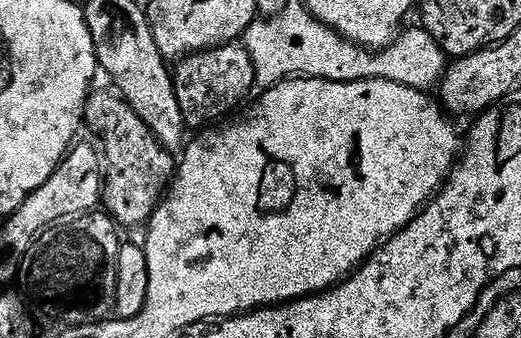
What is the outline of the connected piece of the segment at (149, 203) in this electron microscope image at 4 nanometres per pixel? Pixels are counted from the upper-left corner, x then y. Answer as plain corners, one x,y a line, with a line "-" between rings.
90,94
89,102
85,104
83,123
86,128
90,127
95,134
105,138
105,155
109,158
109,175
107,171
103,179
104,210
120,226
121,223
125,227
137,227
140,223
142,226
148,224
153,218
153,212
162,202
174,178
175,159
173,163
172,157
165,152
168,150
161,140
130,109
124,98
113,95

